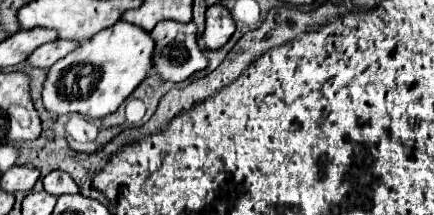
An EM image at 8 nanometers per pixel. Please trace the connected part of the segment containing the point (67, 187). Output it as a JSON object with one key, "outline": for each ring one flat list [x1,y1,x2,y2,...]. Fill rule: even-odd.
{"outline":[[52,170,50,174,44,176,42,182,44,182,44,190,48,194,54,194,54,196,78,192,78,184,74,182,74,178,62,170]]}

